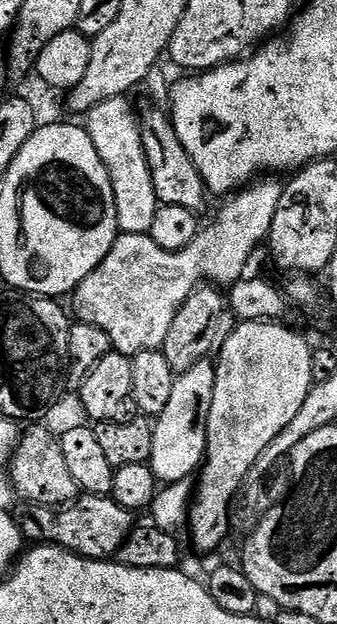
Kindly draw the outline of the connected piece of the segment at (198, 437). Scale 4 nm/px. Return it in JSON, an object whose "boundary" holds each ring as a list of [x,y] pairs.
{"boundary":[[[211,360],[199,361],[194,367],[183,370],[174,383],[174,392],[170,395],[170,403],[166,403],[166,411],[154,421],[154,451],[150,466],[157,482],[169,483],[193,476],[203,466],[204,455],[208,452],[208,416],[210,403],[214,399],[214,383],[216,382],[216,365]]]}

